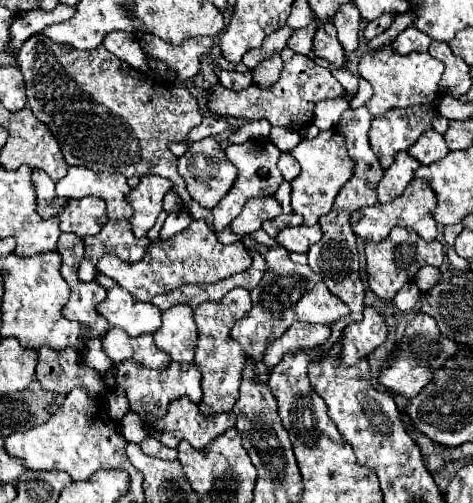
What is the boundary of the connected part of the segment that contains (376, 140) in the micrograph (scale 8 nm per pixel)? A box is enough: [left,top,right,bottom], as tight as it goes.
[369,105,437,169]

